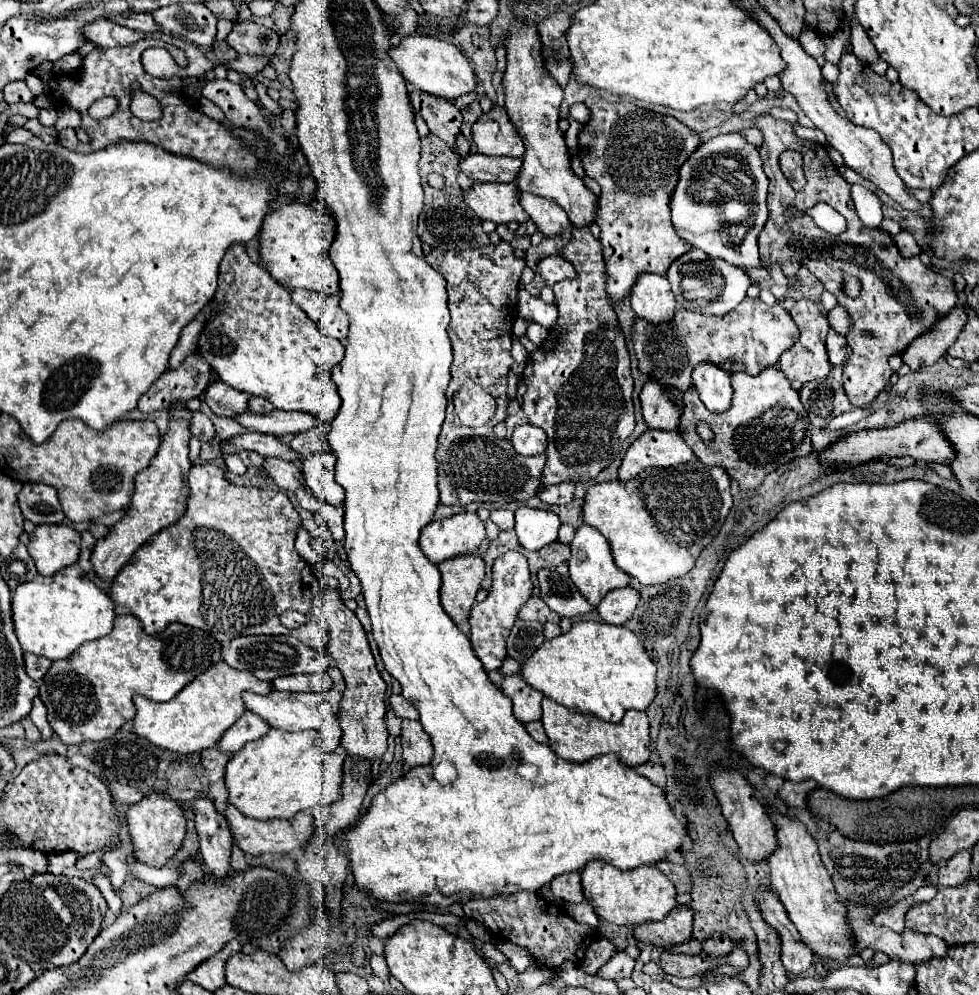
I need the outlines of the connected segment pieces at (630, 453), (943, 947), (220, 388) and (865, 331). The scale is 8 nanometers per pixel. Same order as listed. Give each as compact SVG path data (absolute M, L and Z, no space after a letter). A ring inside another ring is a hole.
M645 430L627 450L625 460L619 468L619 480L631 480L641 470L655 466L655 468L669 468L693 458L691 448L683 442L677 430Z
M871 922L867 924L867 930L865 928L855 930L855 940L857 940L857 950L865 948L867 944L873 950L885 952L891 960L905 964L921 964L931 958L945 958L949 948L947 942L943 942L937 936L927 936L911 930L897 934L889 928L875 926Z
M211 382L209 388L203 394L203 400L207 406L217 414L225 418L235 418L237 414L243 414L247 410L249 396L245 392L239 392L223 382Z
M769 114L757 116L755 128L763 132L759 154L763 160L763 170L769 178L769 218L759 236L759 256L765 264L799 262L837 296L839 304L847 306L853 318L853 328L847 334L851 354L843 366L843 388L851 404L863 408L877 398L893 374L887 358L891 354L901 354L917 336L927 332L937 318L945 316L949 308L955 306L957 294L953 280L929 270L919 256L903 258L887 232L867 228L859 220L857 212L847 206L851 200L851 184L845 182L845 178L837 172L837 166L831 162L825 146L811 140L801 140L791 122L775 120ZM785 150L799 150L803 154L803 170L807 178L803 190L793 190L781 172L779 156ZM819 202L827 202L845 216L847 230L843 234L829 236L807 216L807 210ZM793 208L799 210L801 216L789 216L787 212ZM845 276L855 276L861 282L859 296L851 298L845 294Z

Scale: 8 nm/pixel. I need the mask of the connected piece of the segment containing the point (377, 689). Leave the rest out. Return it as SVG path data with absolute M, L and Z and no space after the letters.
M323 588L323 592L313 600L313 610L311 614L302 615L293 610L287 610L281 615L281 623L288 629L295 629L309 620L325 620L327 624L327 634L329 634L329 656L335 660L337 668L341 670L347 690L343 692L341 700L341 714L339 724L343 730L341 746L345 748L347 754L351 756L361 756L361 758L381 758L383 752L387 750L387 728L385 728L385 682L379 676L379 670L375 666L373 654L369 650L369 642L365 636L365 630L357 616L343 604L339 598L337 590Z

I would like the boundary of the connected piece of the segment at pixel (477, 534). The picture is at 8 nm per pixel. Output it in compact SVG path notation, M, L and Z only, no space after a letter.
M461 512L427 524L421 532L419 548L433 564L441 564L453 556L477 552L483 540L485 522L477 512Z

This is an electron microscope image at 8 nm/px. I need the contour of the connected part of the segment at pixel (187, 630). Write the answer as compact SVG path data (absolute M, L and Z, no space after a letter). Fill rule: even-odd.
M117 616L113 630L97 640L81 644L73 656L53 662L53 666L47 670L41 686L39 686L39 698L47 706L49 712L49 724L53 732L59 736L63 744L79 744L85 740L107 740L111 738L125 722L133 720L135 706L133 696L143 694L145 698L151 698L155 702L167 702L183 686L187 686L191 680L195 680L201 672L209 670L213 664L223 660L221 644L205 630L183 626L183 624L171 624L167 630L163 630L157 638L141 632L141 624L133 616Z

